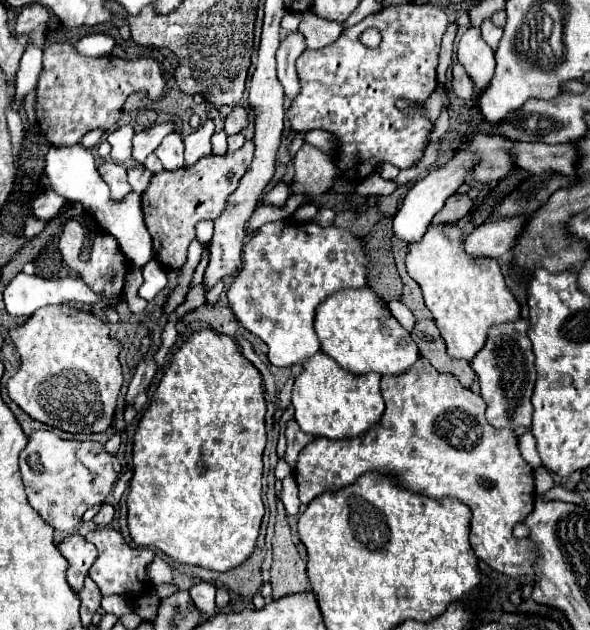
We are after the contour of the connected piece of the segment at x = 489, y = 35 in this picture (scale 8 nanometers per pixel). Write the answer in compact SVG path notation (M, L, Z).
M486 19L486 21L482 23L480 29L482 29L482 37L484 37L484 41L486 41L494 51L496 51L496 45L500 43L500 37L502 37L502 29L494 27L490 19Z

